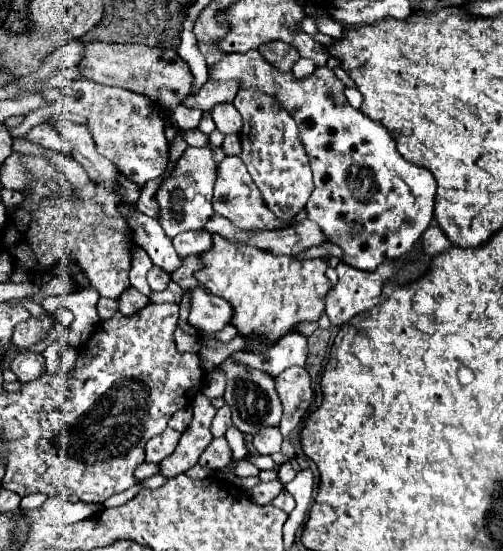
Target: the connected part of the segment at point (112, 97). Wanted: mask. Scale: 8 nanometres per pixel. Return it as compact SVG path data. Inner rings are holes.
M74 80L70 84L72 94L60 96L56 108L82 108L86 126L92 132L98 154L112 158L124 176L132 178L138 186L164 174L168 164L168 140L164 136L164 122L160 114L164 108L140 94L130 94L122 88L108 88L90 80Z

